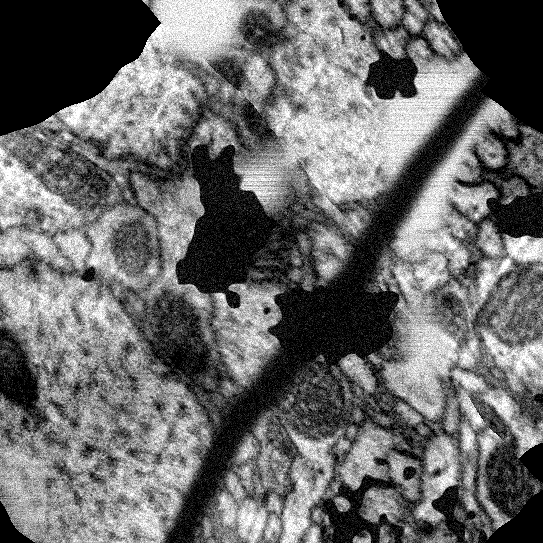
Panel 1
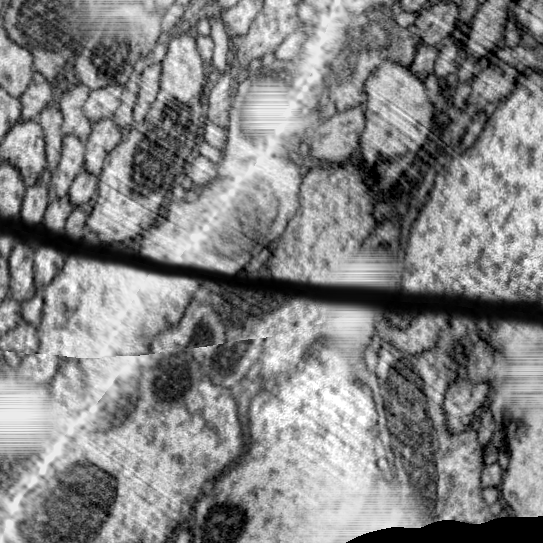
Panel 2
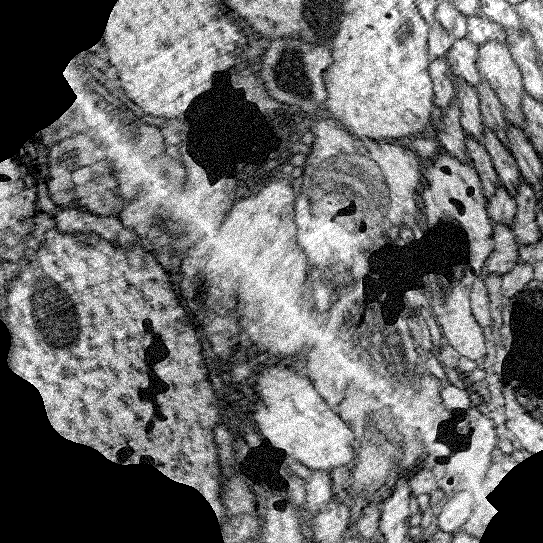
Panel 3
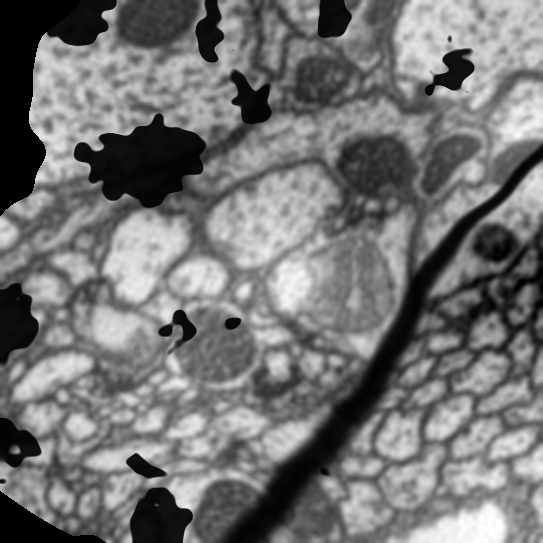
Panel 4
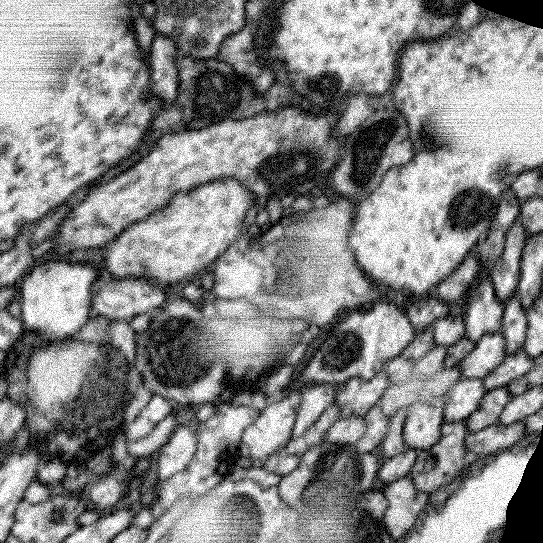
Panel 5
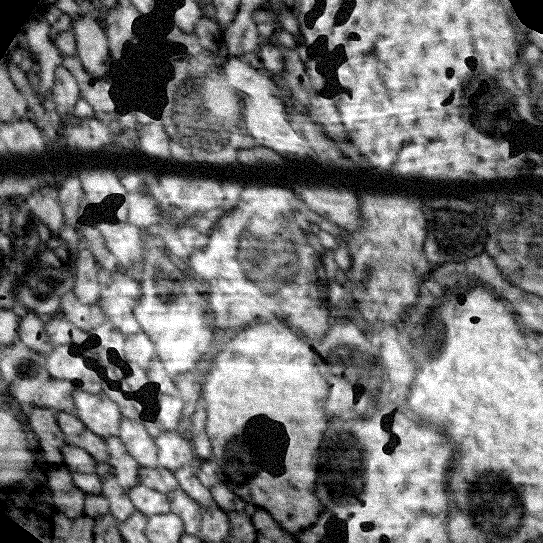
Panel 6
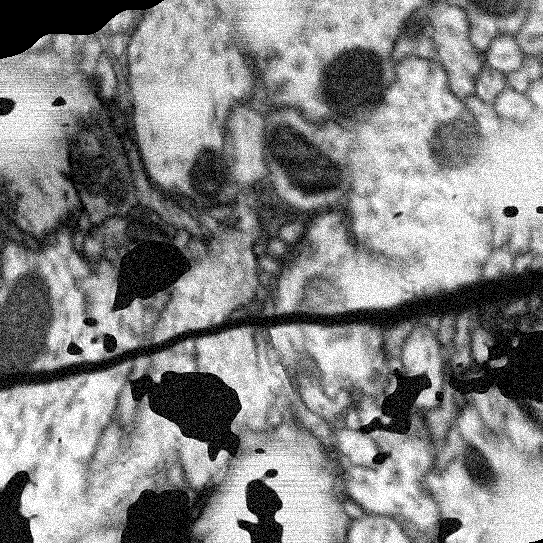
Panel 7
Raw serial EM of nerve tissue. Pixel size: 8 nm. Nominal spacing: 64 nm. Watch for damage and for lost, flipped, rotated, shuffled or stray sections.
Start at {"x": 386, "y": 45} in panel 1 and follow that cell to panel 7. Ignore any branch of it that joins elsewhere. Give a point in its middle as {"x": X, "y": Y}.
{"x": 491, "y": 81}

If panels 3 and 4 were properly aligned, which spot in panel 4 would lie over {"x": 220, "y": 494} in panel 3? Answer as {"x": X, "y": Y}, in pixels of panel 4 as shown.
{"x": 48, "y": 183}

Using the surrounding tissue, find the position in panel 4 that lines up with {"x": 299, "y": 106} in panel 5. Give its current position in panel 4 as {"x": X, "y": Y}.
{"x": 387, "y": 104}

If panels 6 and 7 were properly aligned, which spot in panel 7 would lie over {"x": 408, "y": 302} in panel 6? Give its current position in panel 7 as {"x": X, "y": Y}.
{"x": 226, "y": 218}

